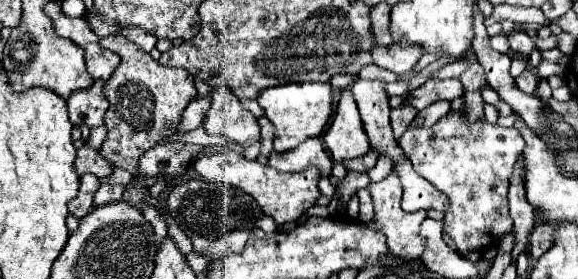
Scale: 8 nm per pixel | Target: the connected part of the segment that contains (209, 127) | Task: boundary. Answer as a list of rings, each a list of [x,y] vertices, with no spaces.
[[[221,85],[211,95],[213,105],[203,119],[203,127],[207,133],[225,135],[243,147],[259,141],[261,135],[257,119],[241,105],[241,101],[233,95],[229,87]]]

